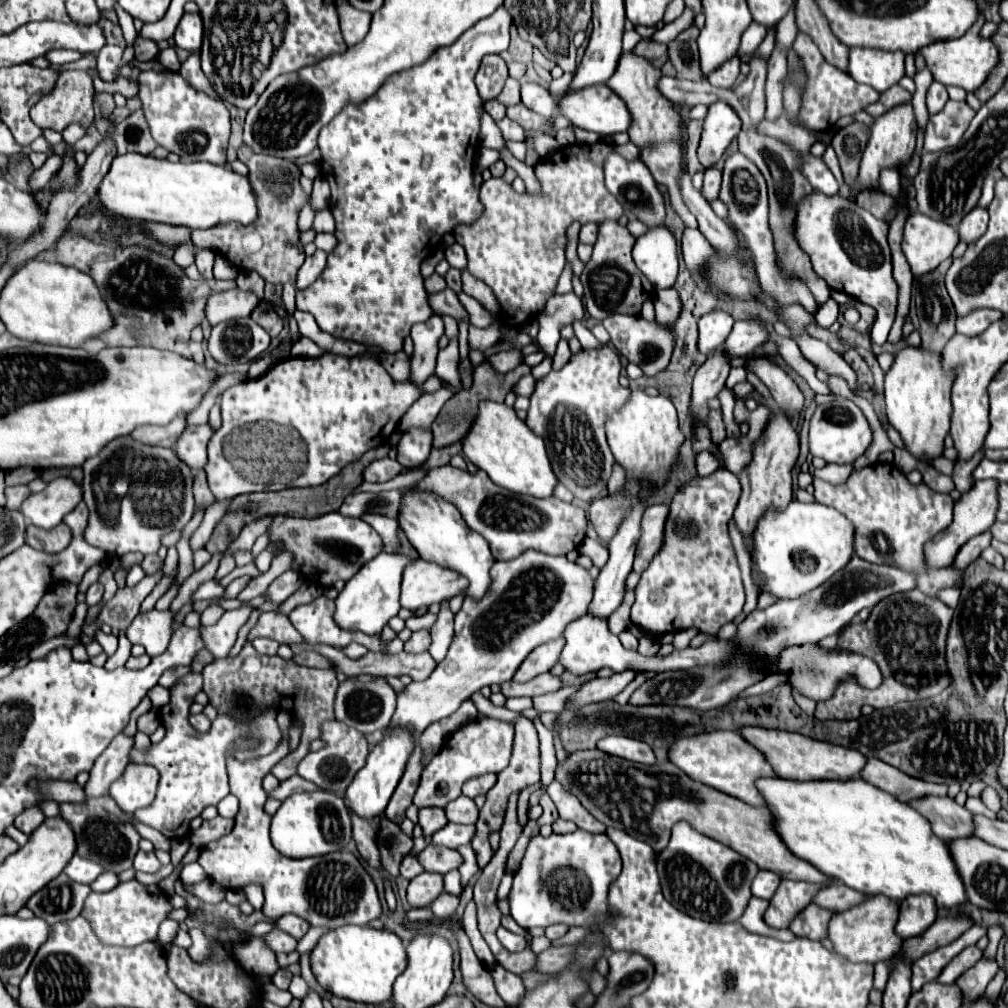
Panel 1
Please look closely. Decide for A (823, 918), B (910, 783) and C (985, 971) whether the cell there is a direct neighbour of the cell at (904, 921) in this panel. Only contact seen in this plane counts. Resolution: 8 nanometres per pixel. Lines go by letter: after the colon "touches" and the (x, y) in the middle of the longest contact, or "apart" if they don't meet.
A: apart
B: apart
C: apart

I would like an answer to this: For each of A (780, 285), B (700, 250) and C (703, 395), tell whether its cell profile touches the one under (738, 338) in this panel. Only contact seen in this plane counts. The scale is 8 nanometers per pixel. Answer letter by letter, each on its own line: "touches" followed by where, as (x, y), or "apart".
A: apart
B: apart
C: touches (726, 353)

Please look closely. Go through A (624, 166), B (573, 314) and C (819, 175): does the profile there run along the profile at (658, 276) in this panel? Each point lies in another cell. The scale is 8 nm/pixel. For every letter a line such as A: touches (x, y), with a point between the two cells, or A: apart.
A: touches (656, 226)
B: apart
C: apart

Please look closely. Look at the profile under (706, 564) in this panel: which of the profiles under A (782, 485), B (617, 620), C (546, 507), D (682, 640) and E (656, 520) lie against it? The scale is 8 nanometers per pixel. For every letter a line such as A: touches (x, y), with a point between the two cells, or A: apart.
A: touches (738, 497)
B: touches (632, 605)
C: apart
D: touches (689, 627)
E: touches (662, 541)

